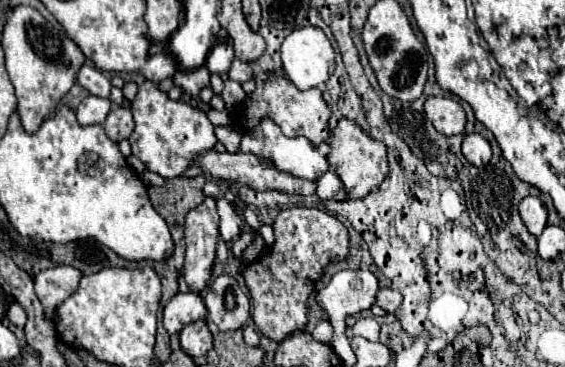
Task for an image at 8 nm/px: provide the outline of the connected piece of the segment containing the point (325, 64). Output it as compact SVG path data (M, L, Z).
M315 26L297 28L281 44L281 62L283 62L285 76L299 90L309 90L309 88L315 88L329 80L329 76L335 70L335 52L333 52L333 46L329 44L327 36L323 34L323 30L319 30Z

